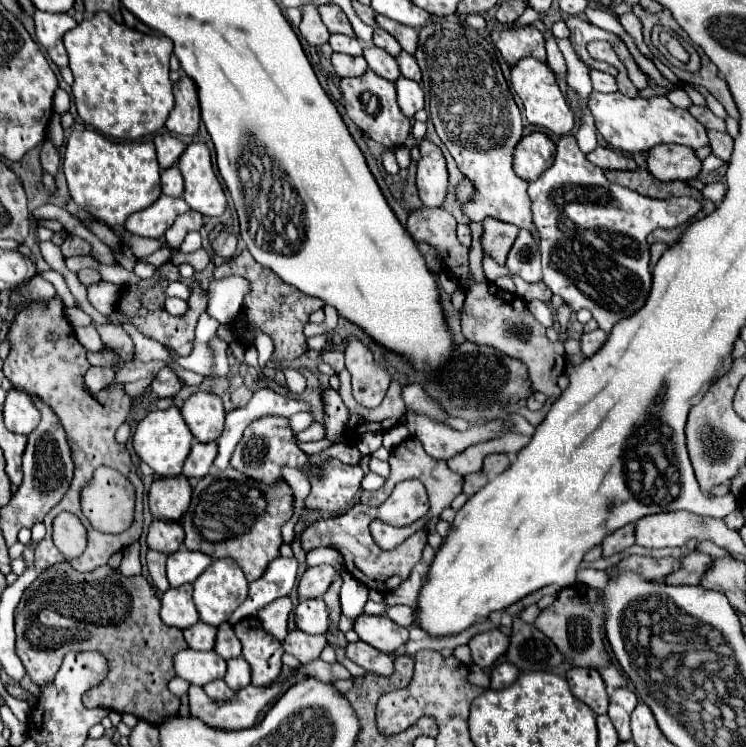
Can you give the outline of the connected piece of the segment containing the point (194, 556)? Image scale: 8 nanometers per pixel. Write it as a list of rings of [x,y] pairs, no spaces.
[[[179,549],[171,553],[167,559],[167,579],[171,587],[179,587],[183,583],[193,583],[211,563],[211,557],[199,551]]]

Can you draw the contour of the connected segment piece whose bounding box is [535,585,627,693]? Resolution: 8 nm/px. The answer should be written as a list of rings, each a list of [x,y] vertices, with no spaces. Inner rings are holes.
[[[573,585],[561,589],[561,595],[555,599],[555,603],[541,611],[541,615],[535,621],[535,627],[543,631],[559,647],[559,651],[563,651],[565,661],[569,661],[573,667],[591,667],[599,671],[599,675],[607,685],[607,691],[611,693],[613,689],[627,685],[627,679],[615,665],[611,665],[605,645],[601,657],[601,621],[603,621],[603,607],[597,603],[597,591],[585,585]]]

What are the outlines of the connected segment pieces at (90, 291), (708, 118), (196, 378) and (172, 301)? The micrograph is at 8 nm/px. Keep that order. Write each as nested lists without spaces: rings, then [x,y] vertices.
[[[97,281],[87,287],[87,298],[96,310],[104,315],[116,311],[119,299],[119,287],[107,281]]]
[[[691,105],[689,107],[689,113],[699,121],[703,123],[707,129],[717,129],[717,131],[725,131],[725,119],[719,119],[715,117],[709,107],[699,107],[699,105]]]
[[[170,359],[167,362],[168,366],[173,369],[173,371],[180,377],[182,378],[186,385],[188,386],[198,386],[201,385],[205,378],[195,372],[183,369],[173,359]]]
[[[167,297],[163,309],[165,309],[169,315],[179,317],[179,315],[185,315],[185,313],[187,313],[187,301],[177,299],[177,297]]]

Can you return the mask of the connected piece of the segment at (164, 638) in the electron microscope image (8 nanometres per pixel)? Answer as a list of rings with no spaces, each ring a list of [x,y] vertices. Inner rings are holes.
[[[59,563],[51,569],[45,569],[39,575],[39,579],[25,589],[15,609],[17,655],[27,675],[41,687],[43,683],[53,681],[67,651],[99,651],[109,661],[109,675],[99,687],[93,687],[85,693],[83,697],[85,705],[87,707],[99,705],[119,713],[133,713],[139,719],[159,725],[163,723],[163,717],[167,719],[179,711],[179,699],[167,689],[167,683],[175,677],[173,655],[187,647],[183,639],[183,631],[177,627],[167,627],[161,621],[159,605],[161,603],[153,587],[141,575],[125,577],[107,565],[97,567],[89,573],[79,573],[69,563]]]

